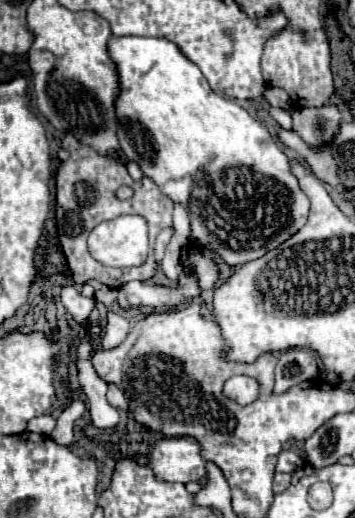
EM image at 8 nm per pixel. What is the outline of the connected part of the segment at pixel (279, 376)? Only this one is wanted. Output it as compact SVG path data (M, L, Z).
M292 348L280 354L276 364L274 392L282 394L290 386L312 380L318 374L318 356L308 348Z

